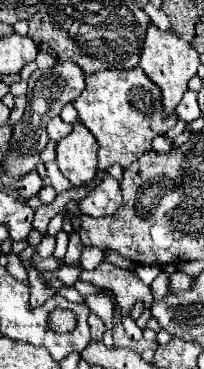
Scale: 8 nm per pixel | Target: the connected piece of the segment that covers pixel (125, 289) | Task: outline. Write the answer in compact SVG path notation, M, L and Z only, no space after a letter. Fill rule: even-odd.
M101 262L95 270L89 270L89 272L83 270L81 280L113 290L125 316L129 316L137 300L143 300L145 306L149 306L153 300L151 292L143 288L143 282L135 274L131 274L129 270L119 270L107 262Z

